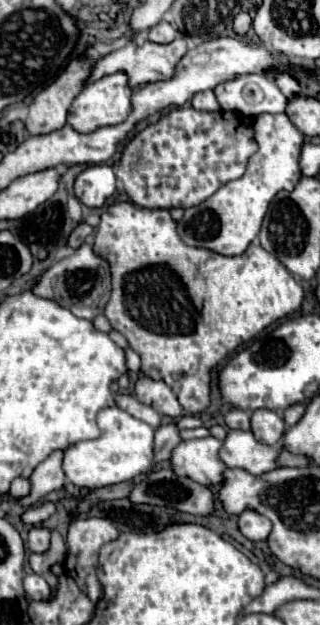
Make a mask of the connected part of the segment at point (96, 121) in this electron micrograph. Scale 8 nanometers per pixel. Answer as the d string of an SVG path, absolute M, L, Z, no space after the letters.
M115 73L115 75L105 75L103 79L87 85L75 97L75 101L67 113L67 123L77 133L93 133L99 127L123 123L129 113L131 113L131 89L127 85L127 77L123 73Z

